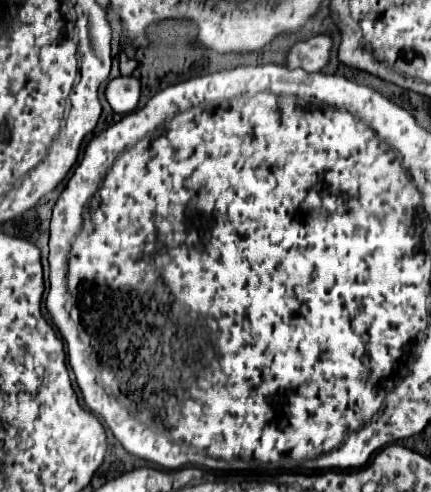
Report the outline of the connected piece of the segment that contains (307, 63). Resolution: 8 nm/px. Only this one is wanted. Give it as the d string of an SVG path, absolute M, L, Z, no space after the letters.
M315 36L305 42L297 42L287 56L287 66L303 68L305 72L321 72L331 58L331 48L331 36Z

